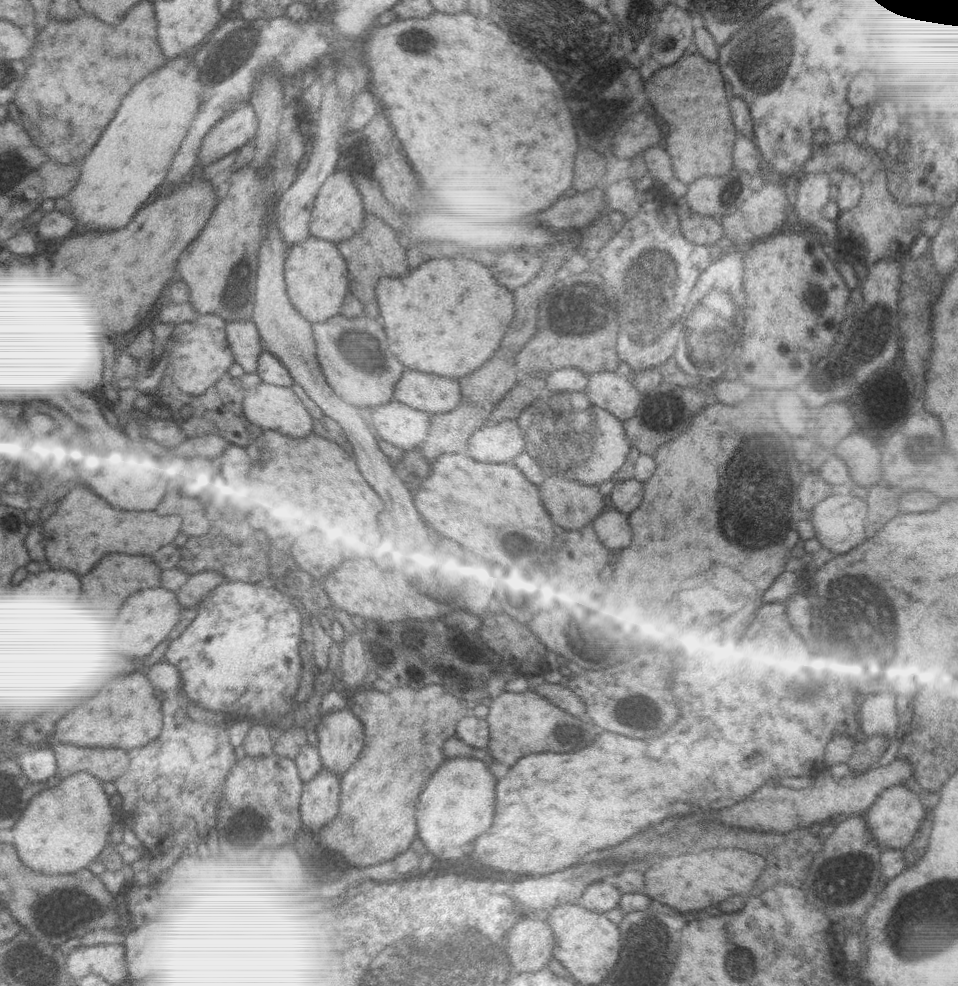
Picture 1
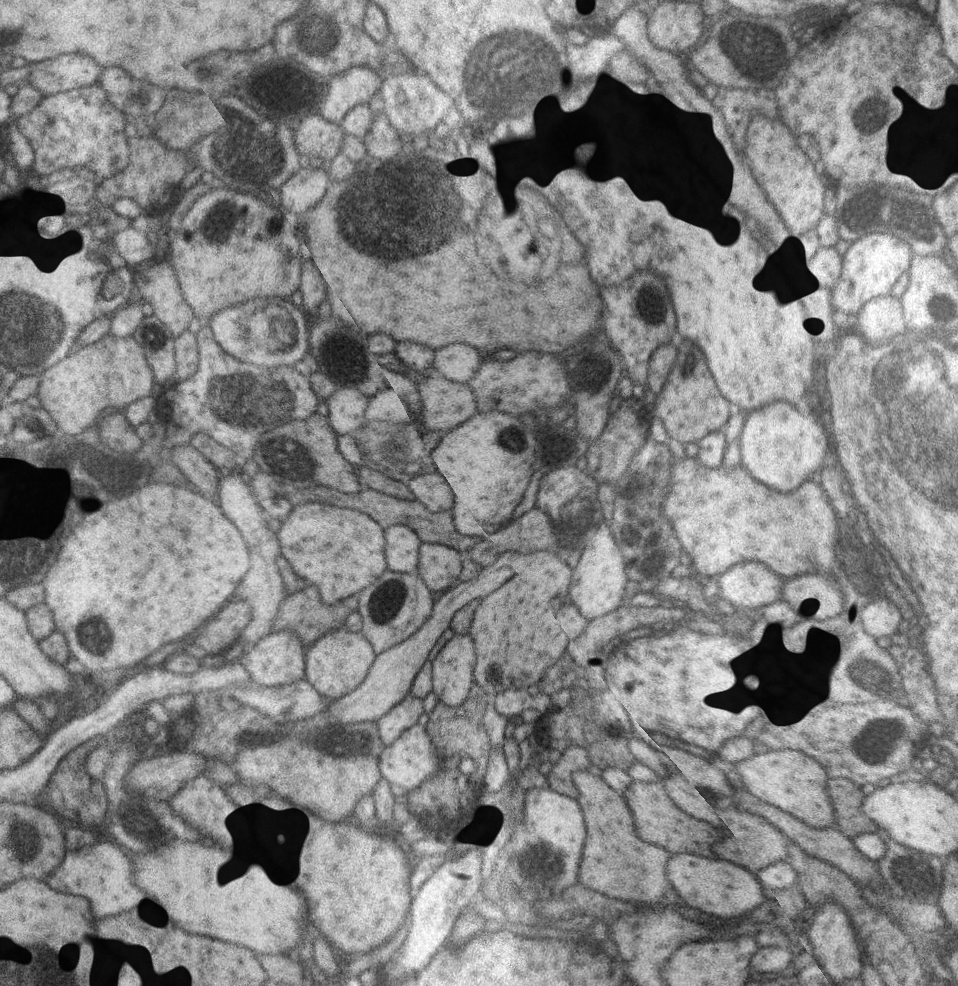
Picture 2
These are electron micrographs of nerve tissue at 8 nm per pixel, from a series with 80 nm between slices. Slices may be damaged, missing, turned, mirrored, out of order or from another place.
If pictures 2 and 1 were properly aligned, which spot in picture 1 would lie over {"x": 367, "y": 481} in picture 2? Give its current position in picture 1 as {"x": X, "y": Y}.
{"x": 527, "y": 382}

